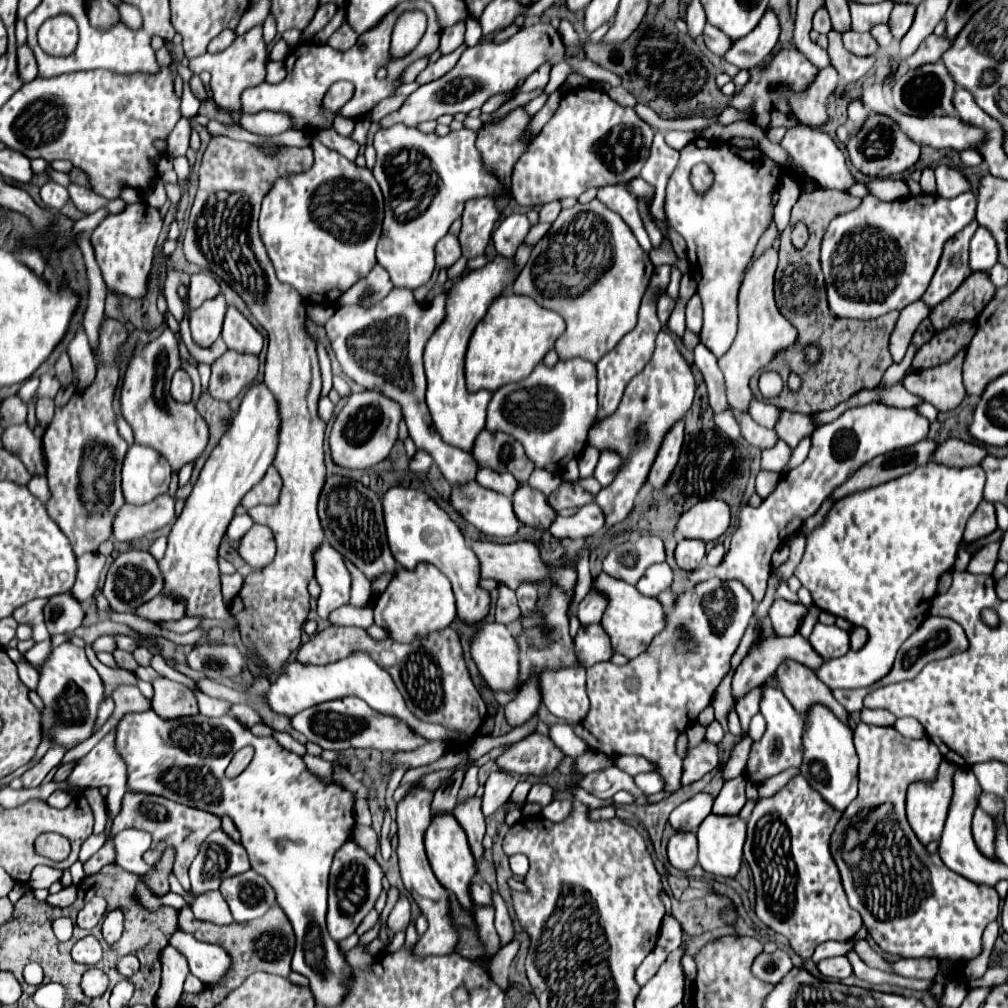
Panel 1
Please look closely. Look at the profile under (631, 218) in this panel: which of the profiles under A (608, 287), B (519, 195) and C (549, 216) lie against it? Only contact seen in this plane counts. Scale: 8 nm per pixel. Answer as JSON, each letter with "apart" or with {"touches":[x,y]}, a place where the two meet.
{"A":{"touches":[625,222]},"B":{"touches":[609,185]},"C":"apart"}

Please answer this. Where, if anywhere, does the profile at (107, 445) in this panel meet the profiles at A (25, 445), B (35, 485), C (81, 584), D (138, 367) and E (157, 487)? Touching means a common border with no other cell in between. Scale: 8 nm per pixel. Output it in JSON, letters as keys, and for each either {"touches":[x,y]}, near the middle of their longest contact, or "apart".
{"A":{"touches":[44,456]},"B":{"touches":[48,489]},"C":{"touches":[86,552]},"D":{"touches":[120,380]},"E":{"touches":[120,475]}}

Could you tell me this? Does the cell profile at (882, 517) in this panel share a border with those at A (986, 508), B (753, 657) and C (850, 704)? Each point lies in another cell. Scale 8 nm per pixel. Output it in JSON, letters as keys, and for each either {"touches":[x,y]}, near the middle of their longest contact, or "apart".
{"A":{"touches":[968,518]},"B":{"touches":[820,666]},"C":{"touches":[850,688]}}

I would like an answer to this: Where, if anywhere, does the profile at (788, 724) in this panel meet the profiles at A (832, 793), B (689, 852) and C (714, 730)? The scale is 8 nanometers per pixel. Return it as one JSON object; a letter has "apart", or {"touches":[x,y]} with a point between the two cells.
{"A":{"touches":[802,743]},"B":"apart","C":"apart"}

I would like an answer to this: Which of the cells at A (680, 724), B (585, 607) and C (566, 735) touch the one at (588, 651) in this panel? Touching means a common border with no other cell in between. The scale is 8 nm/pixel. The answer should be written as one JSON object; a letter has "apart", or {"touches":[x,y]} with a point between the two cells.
{"A":{"touches":[598,662]},"B":{"touches":[590,624]},"C":"apart"}

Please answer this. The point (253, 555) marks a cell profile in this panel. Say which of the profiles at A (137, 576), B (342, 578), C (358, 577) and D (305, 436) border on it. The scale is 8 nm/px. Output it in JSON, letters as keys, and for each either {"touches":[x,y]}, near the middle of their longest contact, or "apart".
{"A":"apart","B":"apart","C":"apart","D":{"touches":[275,544]}}

